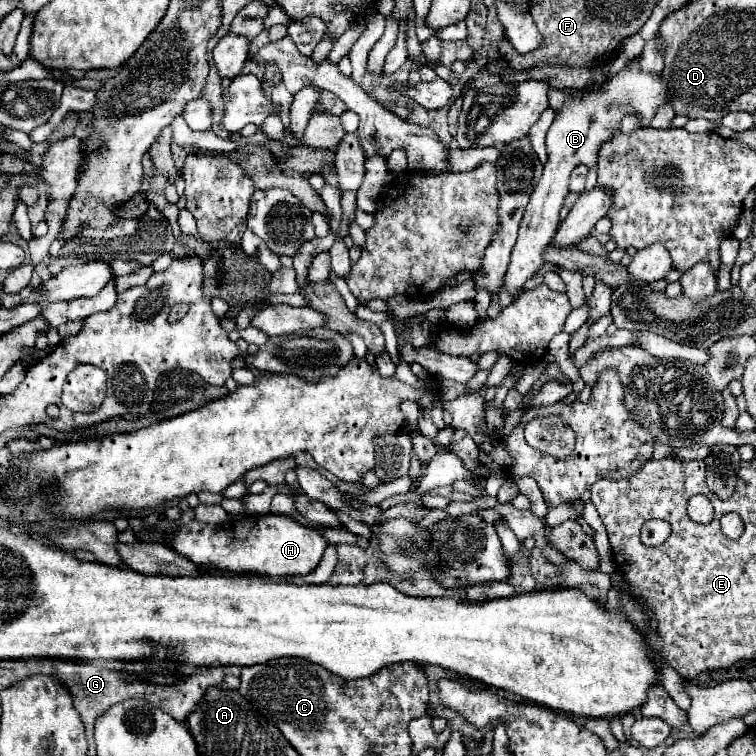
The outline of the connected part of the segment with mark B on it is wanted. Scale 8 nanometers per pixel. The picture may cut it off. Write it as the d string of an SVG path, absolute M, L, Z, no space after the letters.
M636 59L632 67L624 67L618 75L610 77L610 81L604 83L600 89L582 89L566 95L566 91L562 93L560 89L550 87L548 99L550 99L550 107L558 111L558 115L546 135L548 161L544 165L542 179L538 181L536 189L530 195L530 203L526 205L524 219L520 223L518 241L512 249L512 259L504 275L504 291L512 297L518 297L524 291L524 283L532 279L544 265L544 253L548 249L548 243L552 243L552 237L560 223L560 209L568 195L568 177L572 169L580 163L586 165L596 163L600 145L618 133L622 115L630 113L632 109L642 115L642 127L648 127L656 107L666 103L668 93L660 77L652 73L642 73L638 69L638 59Z

